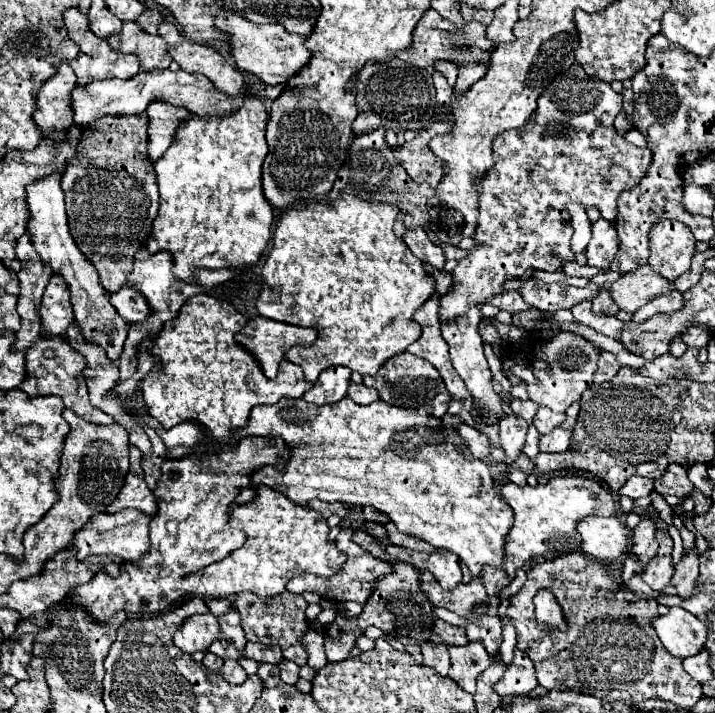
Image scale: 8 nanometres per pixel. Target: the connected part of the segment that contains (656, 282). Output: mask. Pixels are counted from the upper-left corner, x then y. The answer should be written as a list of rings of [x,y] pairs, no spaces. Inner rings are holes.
[[[644,265],[612,283],[610,293],[620,309],[634,313],[638,307],[642,307],[642,303],[646,303],[646,299],[670,293],[670,281],[652,271],[650,265]]]

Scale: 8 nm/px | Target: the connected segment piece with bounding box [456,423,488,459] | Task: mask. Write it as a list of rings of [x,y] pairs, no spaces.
[[[464,423],[458,425],[456,431],[458,431],[458,435],[464,439],[468,455],[474,455],[474,457],[478,457],[478,459],[484,459],[484,457],[488,455],[488,439],[486,439],[486,435],[478,433],[474,427],[464,425]]]

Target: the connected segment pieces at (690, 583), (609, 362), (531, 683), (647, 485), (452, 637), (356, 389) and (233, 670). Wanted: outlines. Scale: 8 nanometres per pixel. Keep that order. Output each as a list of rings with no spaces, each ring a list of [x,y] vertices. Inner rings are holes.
[[[692,549],[678,565],[676,565],[676,573],[672,577],[672,585],[678,591],[678,597],[682,601],[688,601],[694,591],[696,591],[696,581],[698,581],[698,553],[696,549]]]
[[[602,351],[600,359],[598,359],[598,369],[594,373],[594,383],[600,385],[606,381],[612,381],[612,377],[618,373],[618,369],[620,369],[620,363],[616,361],[616,357],[608,351]]]
[[[516,649],[510,667],[504,671],[500,681],[494,685],[494,691],[500,697],[506,697],[506,695],[530,693],[534,687],[538,687],[534,665],[532,665],[530,657],[524,651]]]
[[[632,475],[624,485],[622,489],[618,491],[620,495],[626,495],[626,497],[632,497],[632,499],[638,499],[638,497],[644,497],[644,495],[650,495],[654,489],[654,483],[652,481],[646,481],[644,477],[638,477],[638,475]]]
[[[436,621],[434,623],[434,633],[432,633],[432,643],[444,643],[444,645],[464,645],[470,639],[466,637],[466,629],[444,623],[444,621]]]
[[[352,383],[350,385],[350,391],[348,391],[348,397],[350,399],[354,399],[356,403],[360,403],[360,405],[367,405],[374,401],[379,400],[379,395],[374,391],[374,389],[370,389],[370,387],[366,387],[366,385],[356,385],[356,383]]]
[[[226,659],[222,669],[220,669],[220,675],[226,679],[229,683],[232,684],[242,684],[246,681],[246,671],[234,661],[234,659]]]

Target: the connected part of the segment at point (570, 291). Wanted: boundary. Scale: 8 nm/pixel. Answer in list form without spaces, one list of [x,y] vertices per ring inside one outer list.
[[[528,279],[528,283],[520,289],[520,295],[524,301],[532,307],[538,307],[540,311],[558,311],[558,309],[570,309],[578,299],[592,299],[598,293],[600,285],[590,283],[584,289],[562,285],[562,283],[538,283],[534,279]]]

